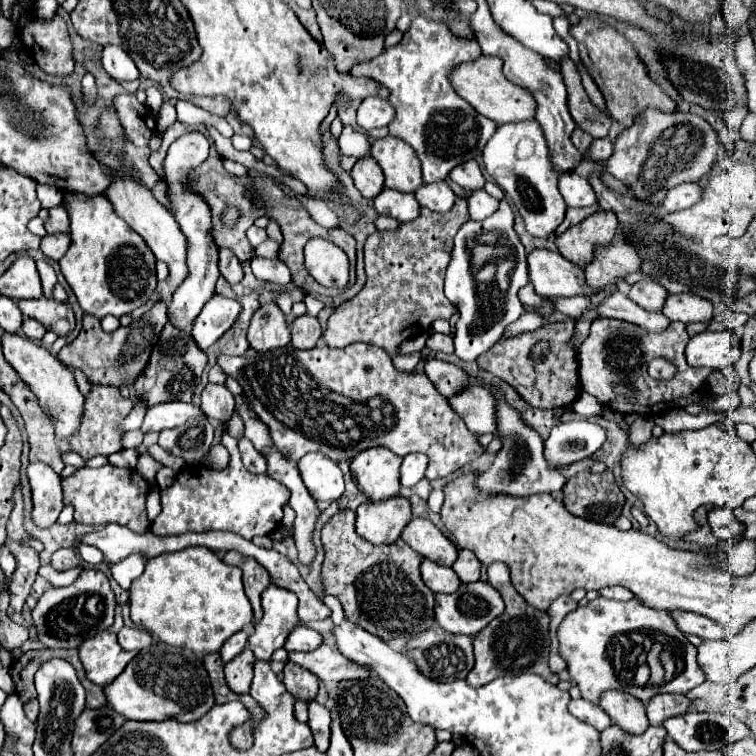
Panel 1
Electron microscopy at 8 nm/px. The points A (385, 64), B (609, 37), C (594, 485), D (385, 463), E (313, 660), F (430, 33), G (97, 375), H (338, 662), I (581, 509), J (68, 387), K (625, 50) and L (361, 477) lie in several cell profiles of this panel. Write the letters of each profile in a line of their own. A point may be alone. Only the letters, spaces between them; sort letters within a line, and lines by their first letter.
A F
B K
C I
D L
E H
G
J

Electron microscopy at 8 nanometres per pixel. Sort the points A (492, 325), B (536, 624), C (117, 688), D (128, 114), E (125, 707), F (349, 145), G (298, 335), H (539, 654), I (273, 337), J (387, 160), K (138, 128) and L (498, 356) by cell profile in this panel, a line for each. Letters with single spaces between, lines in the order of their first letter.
A
B H
C E
D K
F
G
I
J
L

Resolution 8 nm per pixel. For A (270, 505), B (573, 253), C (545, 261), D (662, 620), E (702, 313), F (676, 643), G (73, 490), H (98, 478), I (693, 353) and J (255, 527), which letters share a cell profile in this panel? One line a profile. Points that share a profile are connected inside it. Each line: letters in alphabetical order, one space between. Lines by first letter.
A J
B
C
D F
E
G H
I

